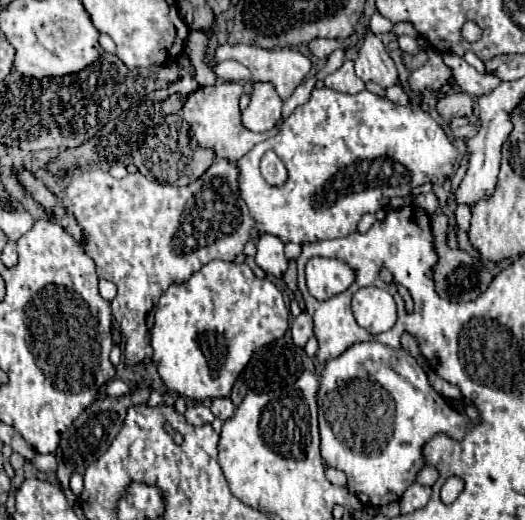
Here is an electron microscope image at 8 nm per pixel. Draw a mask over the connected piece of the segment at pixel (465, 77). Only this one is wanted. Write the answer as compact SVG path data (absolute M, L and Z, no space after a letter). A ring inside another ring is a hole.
M444 53L442 61L446 63L446 67L450 67L454 71L454 79L458 83L458 87L474 97L482 97L486 93L490 93L490 89L494 89L496 85L502 83L500 77L488 73L482 75L478 73L472 65L468 65L462 57L458 57L456 53Z

